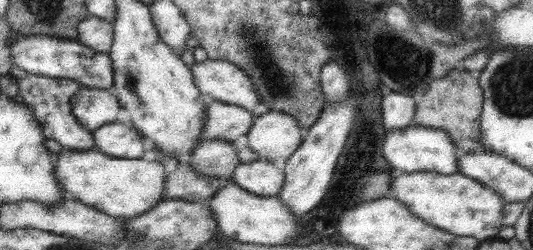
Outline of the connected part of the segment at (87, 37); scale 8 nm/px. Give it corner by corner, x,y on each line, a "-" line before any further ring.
90,16
81,21
77,27
77,35
77,41
99,53
108,53
113,44
112,24
98,17

